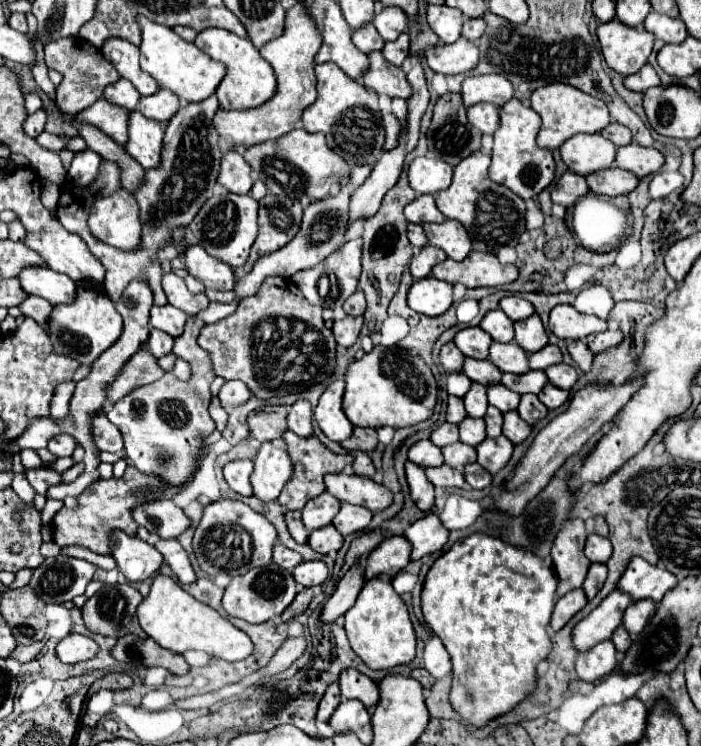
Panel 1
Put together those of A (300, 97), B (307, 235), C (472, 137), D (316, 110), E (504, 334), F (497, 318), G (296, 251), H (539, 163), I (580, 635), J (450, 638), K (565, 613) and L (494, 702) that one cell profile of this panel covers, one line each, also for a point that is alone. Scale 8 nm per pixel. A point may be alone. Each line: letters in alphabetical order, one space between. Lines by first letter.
A
B G
C
D
E F
H
I
J L
K

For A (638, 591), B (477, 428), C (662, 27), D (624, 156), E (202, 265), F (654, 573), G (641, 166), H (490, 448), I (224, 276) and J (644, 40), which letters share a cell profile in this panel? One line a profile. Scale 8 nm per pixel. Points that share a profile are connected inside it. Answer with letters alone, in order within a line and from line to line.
A F
B
C
D G
E I
H
J

